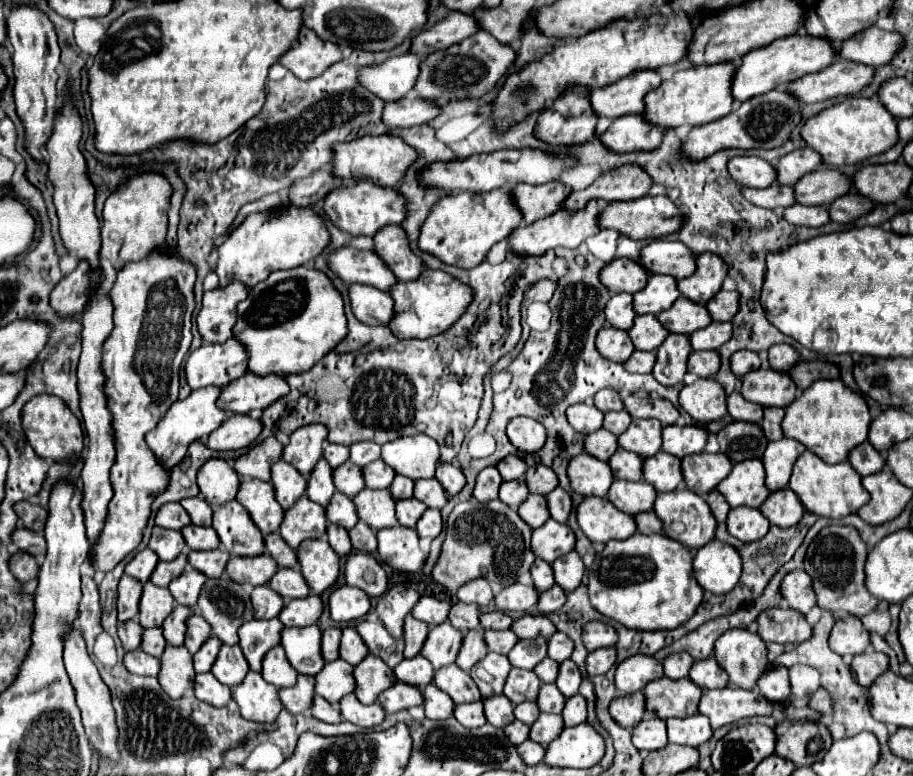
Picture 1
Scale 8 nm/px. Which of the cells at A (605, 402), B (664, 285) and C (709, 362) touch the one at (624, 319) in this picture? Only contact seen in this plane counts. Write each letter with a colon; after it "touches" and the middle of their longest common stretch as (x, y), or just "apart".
A: apart
B: touches (633, 306)
C: apart

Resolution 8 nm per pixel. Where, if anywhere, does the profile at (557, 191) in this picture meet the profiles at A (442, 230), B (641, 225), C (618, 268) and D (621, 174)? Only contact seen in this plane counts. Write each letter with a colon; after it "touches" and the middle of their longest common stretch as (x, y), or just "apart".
A: touches (517, 206)
B: apart
C: apart
D: touches (566, 199)

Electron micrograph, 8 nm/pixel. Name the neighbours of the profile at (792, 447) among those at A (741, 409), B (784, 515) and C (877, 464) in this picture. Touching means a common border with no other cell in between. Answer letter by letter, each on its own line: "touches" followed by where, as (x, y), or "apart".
A: apart
B: touches (778, 489)
C: apart

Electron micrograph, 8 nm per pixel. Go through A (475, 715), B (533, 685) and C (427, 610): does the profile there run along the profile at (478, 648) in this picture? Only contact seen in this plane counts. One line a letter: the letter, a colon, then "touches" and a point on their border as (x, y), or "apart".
A: apart
B: apart
C: apart

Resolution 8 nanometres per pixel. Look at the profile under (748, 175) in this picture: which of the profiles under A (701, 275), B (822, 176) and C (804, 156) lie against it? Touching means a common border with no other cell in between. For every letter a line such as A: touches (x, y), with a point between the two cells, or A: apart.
A: apart
B: apart
C: touches (775, 173)

